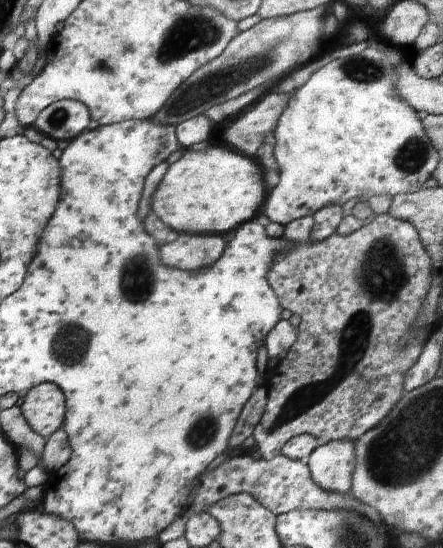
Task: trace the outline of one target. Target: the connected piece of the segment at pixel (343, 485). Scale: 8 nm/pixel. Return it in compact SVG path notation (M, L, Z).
M332 440L318 446L306 459L312 481L334 493L351 491L352 473L356 467L353 440Z

